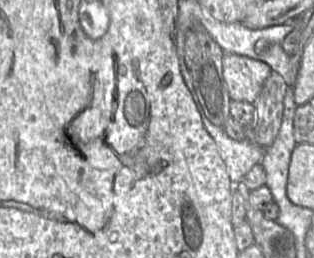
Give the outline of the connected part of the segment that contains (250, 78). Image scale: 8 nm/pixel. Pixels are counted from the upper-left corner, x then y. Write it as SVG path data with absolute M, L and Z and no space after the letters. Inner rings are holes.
M224 53L223 78L231 100L254 103L272 69L262 61Z

